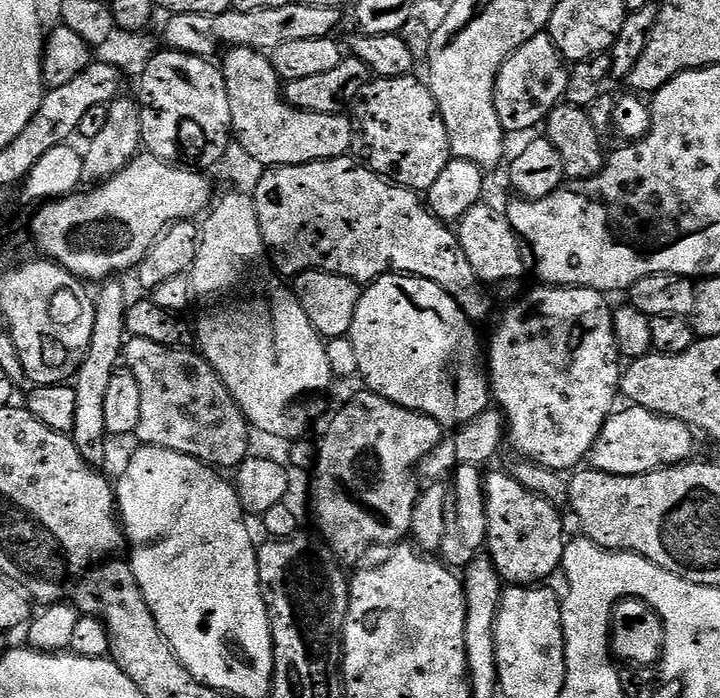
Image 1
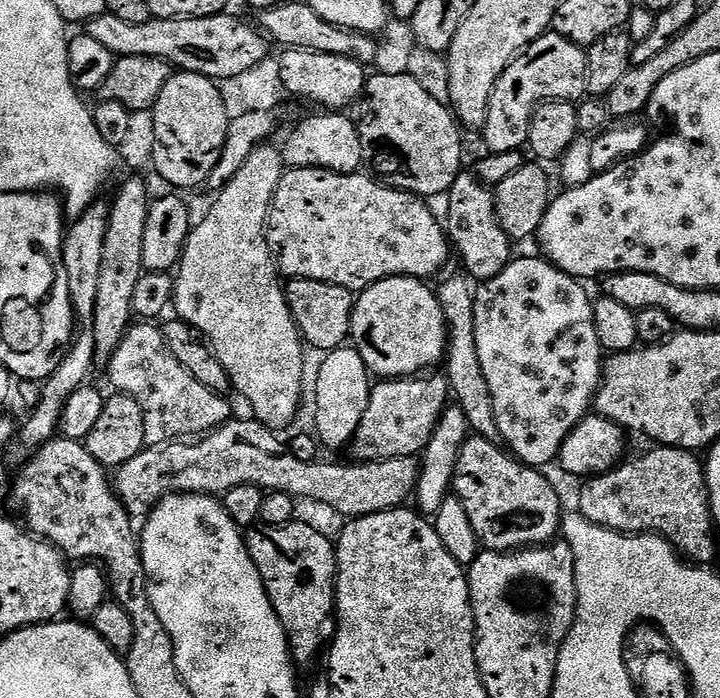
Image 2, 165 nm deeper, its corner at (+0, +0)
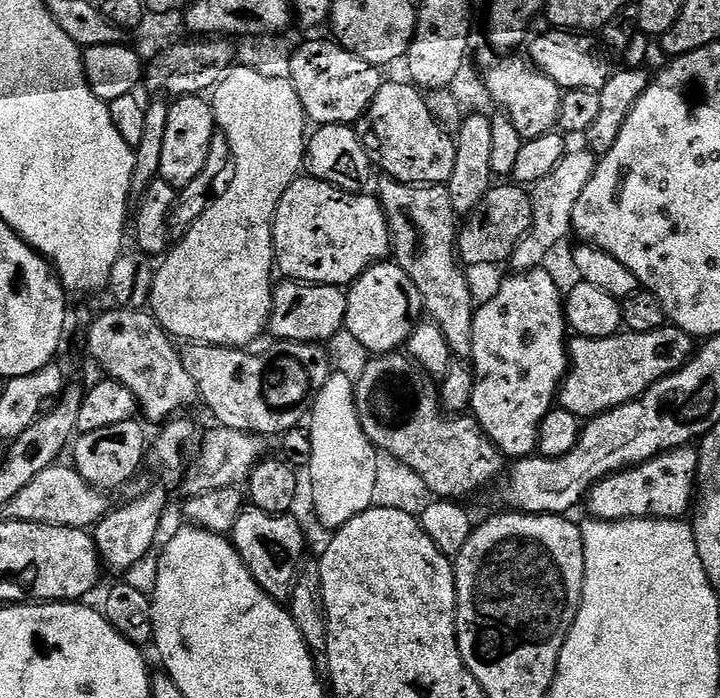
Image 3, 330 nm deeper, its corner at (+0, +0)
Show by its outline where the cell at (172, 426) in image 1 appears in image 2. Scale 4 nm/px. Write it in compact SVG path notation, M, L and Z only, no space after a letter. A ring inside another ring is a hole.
M136 322L122 338L118 350L106 365L108 376L117 393L132 396L146 418L147 447L162 446L187 441L189 438L207 436L209 432L227 424L234 412L219 392L210 390L178 362L169 350L164 333L152 322Z

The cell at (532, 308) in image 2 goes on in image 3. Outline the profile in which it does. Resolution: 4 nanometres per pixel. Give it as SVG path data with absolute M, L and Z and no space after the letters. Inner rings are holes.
M547 267L529 268L517 271L516 276L508 276L496 288L496 293L489 298L485 304L481 303L476 310L474 318L474 342L472 343L472 354L470 357L470 367L476 377L474 382L474 398L470 409L471 415L480 423L485 434L496 443L496 447L508 458L523 458L533 455L537 451L536 443L540 437L540 427L546 414L552 411L558 400L558 393L564 377L568 374L568 341L570 339L570 329L568 320L564 316L565 297L562 295L562 288L556 285L556 280L547 272Z

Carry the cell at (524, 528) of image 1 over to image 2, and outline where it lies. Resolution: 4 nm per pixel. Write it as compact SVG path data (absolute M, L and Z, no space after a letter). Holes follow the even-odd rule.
M473 435L458 454L458 466L454 474L452 492L462 502L474 526L474 534L489 552L519 552L522 548L543 546L557 539L562 528L562 507L556 488L543 476L539 467L524 464L497 441Z

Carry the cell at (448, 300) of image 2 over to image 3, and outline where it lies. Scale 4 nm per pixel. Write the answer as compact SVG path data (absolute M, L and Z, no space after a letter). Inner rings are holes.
M391 178L381 181L378 199L392 235L395 263L406 270L410 282L418 286L427 319L442 330L453 357L471 357L478 304L472 301L472 284L458 259L458 217L447 187L443 184L403 184Z

